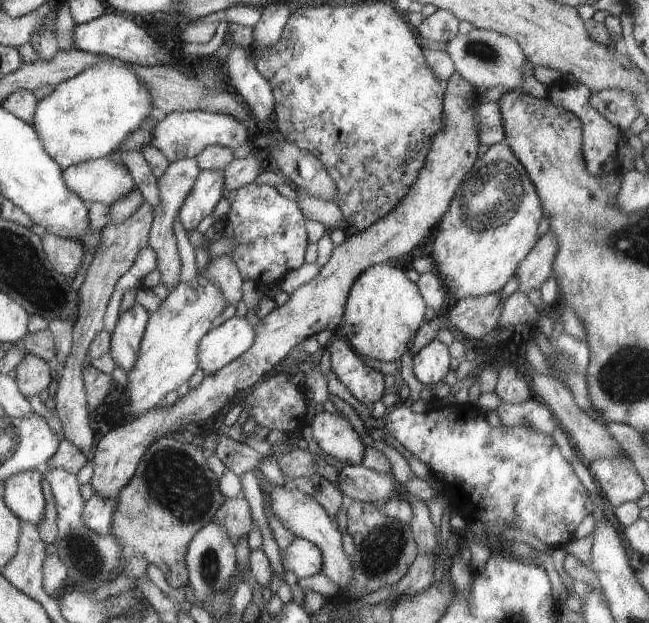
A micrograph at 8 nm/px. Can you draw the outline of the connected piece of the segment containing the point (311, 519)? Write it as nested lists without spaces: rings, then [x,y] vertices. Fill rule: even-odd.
[[[278,485],[272,492],[272,510],[285,528],[295,537],[312,541],[320,550],[323,558],[322,572],[340,590],[346,589],[353,577],[353,564],[342,547],[342,533],[326,509],[315,499],[292,485]]]

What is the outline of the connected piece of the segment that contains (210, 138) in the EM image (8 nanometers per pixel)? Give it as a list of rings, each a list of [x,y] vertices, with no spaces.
[[[174,111],[159,115],[159,122],[153,131],[151,143],[166,156],[170,163],[173,163],[180,159],[196,157],[204,147],[210,145],[220,145],[234,150],[242,146],[246,138],[248,138],[246,122],[230,113]]]

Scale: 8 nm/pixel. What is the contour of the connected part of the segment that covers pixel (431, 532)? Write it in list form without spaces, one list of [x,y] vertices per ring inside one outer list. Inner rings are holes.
[[[404,488],[401,489],[400,498],[406,499],[413,510],[412,520],[409,522],[411,531],[414,533],[416,544],[419,547],[419,554],[432,553],[435,557],[435,548],[438,544],[436,538],[436,528],[430,519],[428,503],[418,500],[416,496],[409,493]]]

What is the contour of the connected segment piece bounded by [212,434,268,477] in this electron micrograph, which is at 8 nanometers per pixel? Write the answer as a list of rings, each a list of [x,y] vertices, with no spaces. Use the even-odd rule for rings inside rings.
[[[217,434],[216,449],[212,452],[222,460],[227,470],[231,470],[239,477],[245,472],[258,468],[258,462],[268,457],[261,456],[252,447],[246,445],[246,442],[236,441],[228,435],[219,434]]]

